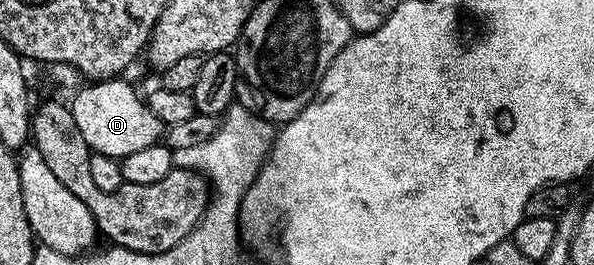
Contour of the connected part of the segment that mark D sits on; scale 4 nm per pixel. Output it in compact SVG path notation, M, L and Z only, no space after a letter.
M122 77L94 81L80 87L69 107L76 119L88 149L96 155L122 160L146 147L158 143L165 134L165 125L151 110L146 101Z

